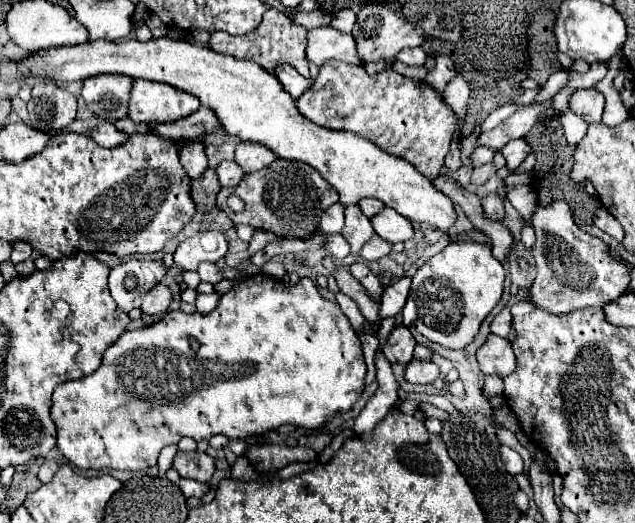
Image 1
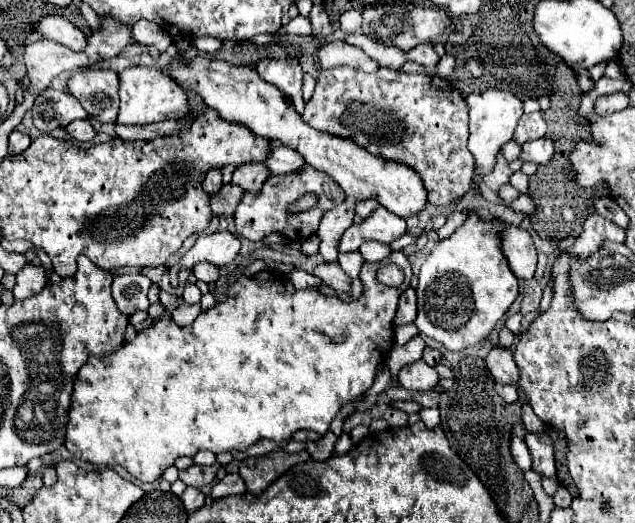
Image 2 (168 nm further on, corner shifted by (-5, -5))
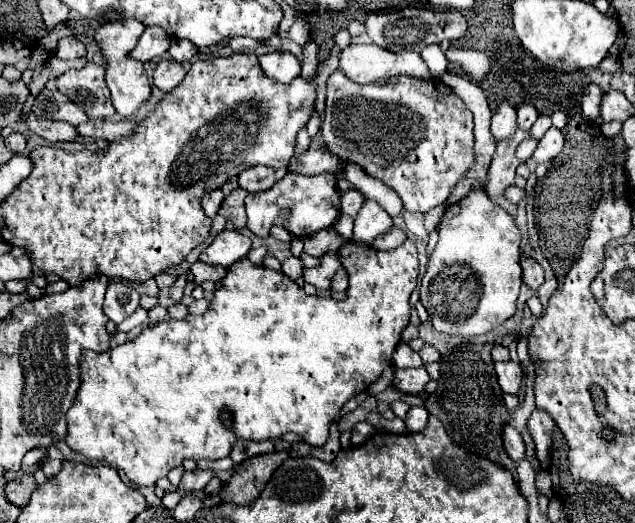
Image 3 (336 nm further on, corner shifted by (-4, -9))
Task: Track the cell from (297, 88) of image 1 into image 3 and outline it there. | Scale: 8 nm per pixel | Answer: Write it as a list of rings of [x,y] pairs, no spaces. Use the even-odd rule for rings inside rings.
[[[270,52],[258,56],[264,74],[276,82],[292,82],[300,74],[300,62],[290,52]]]

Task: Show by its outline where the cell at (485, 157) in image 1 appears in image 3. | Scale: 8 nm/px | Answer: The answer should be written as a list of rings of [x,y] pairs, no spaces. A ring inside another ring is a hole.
[[[526,138],[520,146],[518,146],[518,150],[516,150],[516,156],[520,158],[520,160],[528,160],[532,154],[534,154],[534,150],[536,150],[536,146],[538,146],[538,140],[536,138]]]

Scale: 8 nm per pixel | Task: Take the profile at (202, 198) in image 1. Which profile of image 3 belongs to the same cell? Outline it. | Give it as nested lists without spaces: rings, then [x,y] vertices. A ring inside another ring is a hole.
[[[236,188],[230,192],[230,196],[222,202],[220,212],[224,218],[232,220],[236,226],[244,226],[246,228],[246,212],[244,212],[244,198],[248,196],[248,192],[244,188]]]

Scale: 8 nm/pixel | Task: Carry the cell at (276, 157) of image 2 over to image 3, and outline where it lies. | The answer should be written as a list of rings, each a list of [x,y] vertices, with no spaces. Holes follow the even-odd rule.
[[[310,148],[306,154],[302,154],[296,160],[292,158],[288,166],[288,172],[306,174],[306,176],[324,174],[324,172],[338,176],[342,170],[344,170],[344,162],[340,158],[336,158],[328,150],[316,150],[316,148]]]

